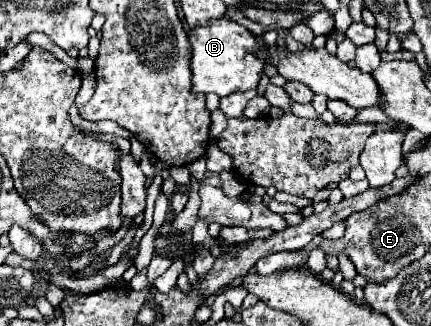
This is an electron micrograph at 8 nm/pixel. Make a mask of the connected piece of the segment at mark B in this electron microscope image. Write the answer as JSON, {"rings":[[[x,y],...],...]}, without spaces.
{"rings":[[[220,18],[210,22],[210,26],[190,30],[188,38],[192,42],[192,92],[214,92],[218,96],[228,96],[232,92],[256,90],[266,62],[260,54],[256,54],[260,40],[248,28],[230,18]]]}

